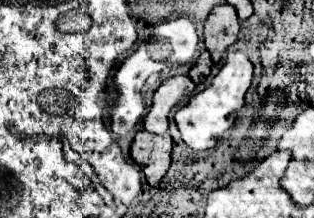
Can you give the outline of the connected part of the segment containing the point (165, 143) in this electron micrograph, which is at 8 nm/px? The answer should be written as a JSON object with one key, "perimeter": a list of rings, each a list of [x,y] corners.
{"perimeter":[[[146,130],[134,136],[132,158],[142,168],[150,186],[158,186],[170,166],[170,154],[174,148],[174,140],[170,134],[158,136]]]}

